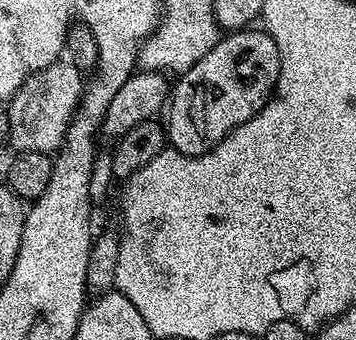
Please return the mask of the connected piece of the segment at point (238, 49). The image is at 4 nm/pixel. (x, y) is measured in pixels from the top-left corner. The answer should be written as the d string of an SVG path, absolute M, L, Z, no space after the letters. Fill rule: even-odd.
M262 29L237 30L220 37L216 46L197 60L188 71L178 75L165 110L165 129L170 149L190 158L210 154L229 132L249 120L271 98L279 79L279 53L277 44Z

